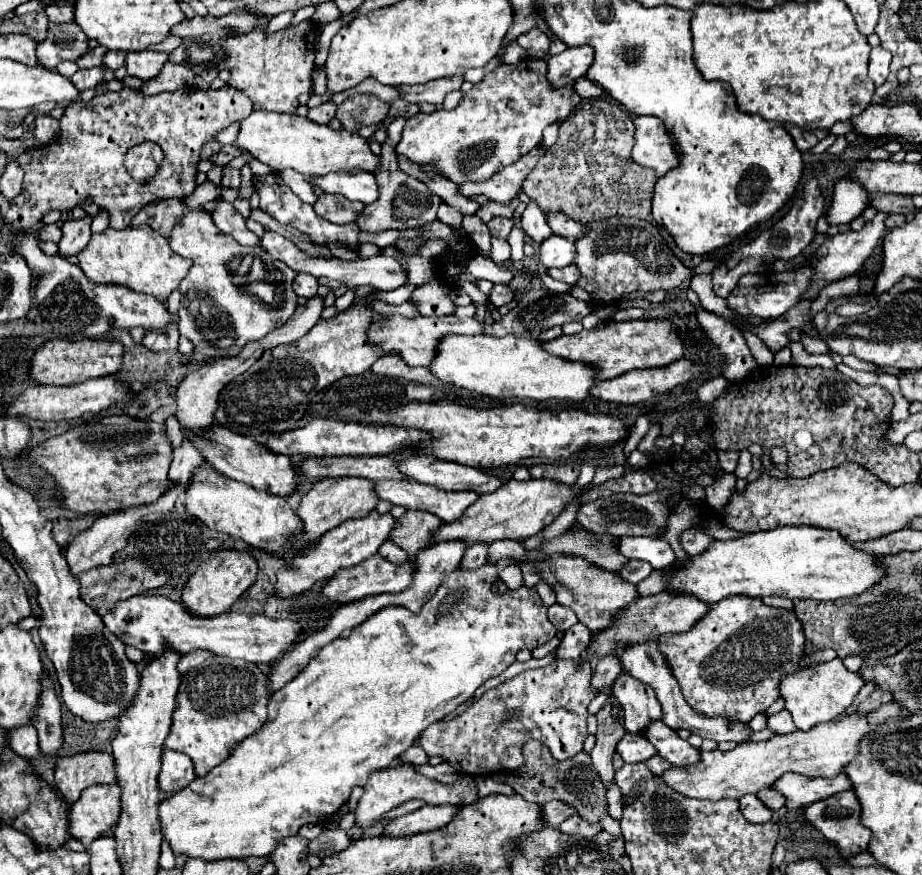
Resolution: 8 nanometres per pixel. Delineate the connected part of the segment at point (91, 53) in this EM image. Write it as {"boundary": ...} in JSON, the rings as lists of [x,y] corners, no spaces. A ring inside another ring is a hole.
{"boundary":[[[96,45],[94,49],[88,49],[86,55],[82,55],[82,57],[76,59],[78,69],[90,69],[90,67],[98,67],[98,65],[102,65],[102,57],[104,57],[104,53],[106,53],[106,47],[102,47],[102,45]]]}

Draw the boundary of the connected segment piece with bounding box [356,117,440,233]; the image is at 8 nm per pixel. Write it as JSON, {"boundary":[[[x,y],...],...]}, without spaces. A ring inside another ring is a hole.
{"boundary":[[[398,117],[392,121],[392,125],[388,127],[388,143],[382,145],[382,171],[376,171],[376,179],[378,179],[378,187],[380,187],[380,197],[376,199],[376,203],[370,203],[364,207],[362,215],[356,219],[360,231],[366,233],[382,233],[388,229],[408,229],[408,227],[422,227],[426,223],[436,221],[436,211],[440,207],[440,197],[436,193],[432,193],[426,183],[418,181],[416,177],[410,177],[406,173],[402,173],[396,165],[396,155],[394,155],[394,147],[398,145],[400,133],[404,127],[404,119]]]}

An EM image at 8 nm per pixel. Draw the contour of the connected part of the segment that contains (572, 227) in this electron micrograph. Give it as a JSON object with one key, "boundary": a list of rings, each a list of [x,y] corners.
{"boundary":[[[548,215],[548,225],[550,229],[554,231],[554,235],[560,235],[560,237],[566,237],[566,239],[580,239],[586,235],[586,227],[582,223],[576,223],[572,219],[568,219],[566,215]]]}

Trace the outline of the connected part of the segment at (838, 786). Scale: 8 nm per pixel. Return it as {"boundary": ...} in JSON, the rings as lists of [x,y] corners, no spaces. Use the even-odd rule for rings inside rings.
{"boundary":[[[798,773],[782,775],[774,787],[786,797],[786,807],[796,809],[800,805],[810,805],[814,801],[822,801],[826,797],[844,793],[852,789],[852,781],[848,775],[840,773],[836,777],[806,777]]]}

